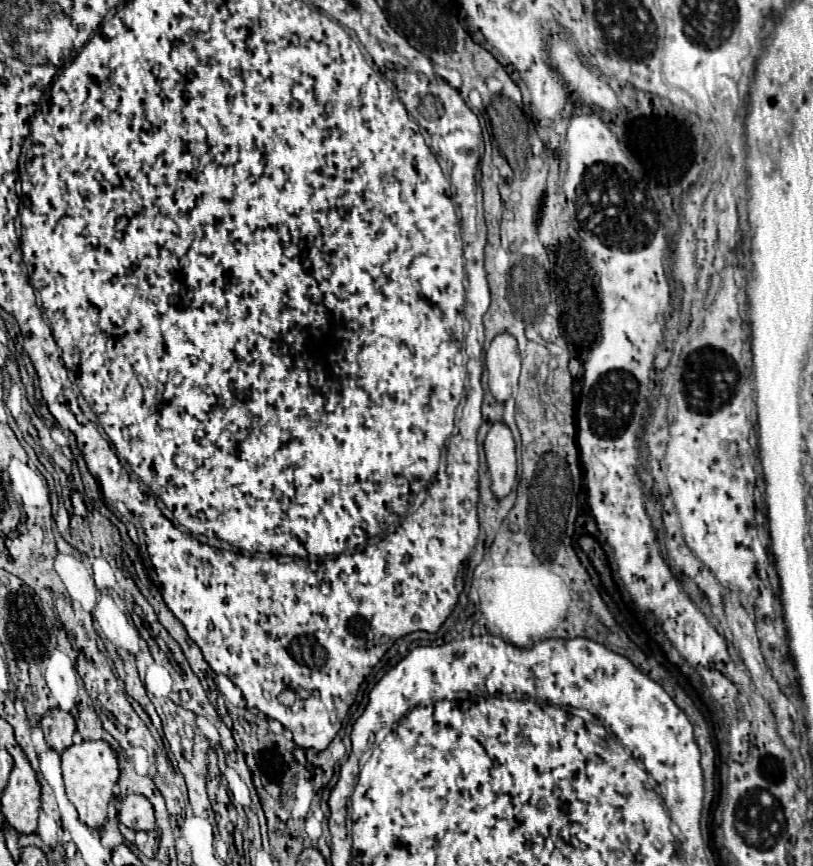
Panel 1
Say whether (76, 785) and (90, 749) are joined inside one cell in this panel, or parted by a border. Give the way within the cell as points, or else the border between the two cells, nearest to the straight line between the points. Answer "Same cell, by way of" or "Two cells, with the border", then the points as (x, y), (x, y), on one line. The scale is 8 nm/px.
Same cell, by way of (82, 767)

